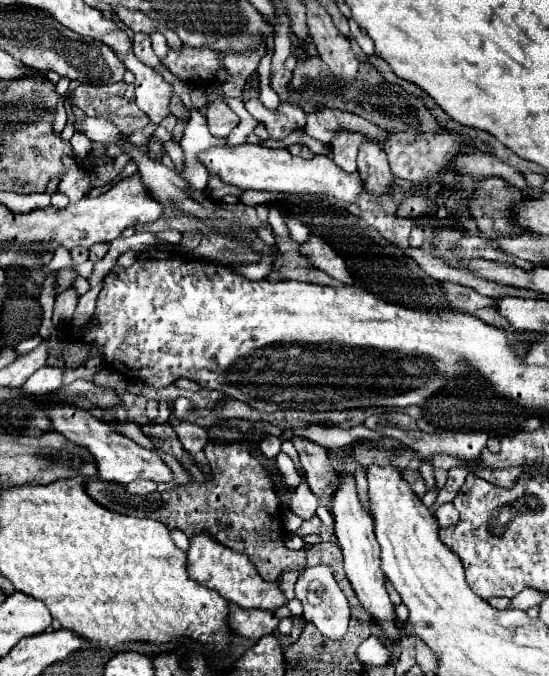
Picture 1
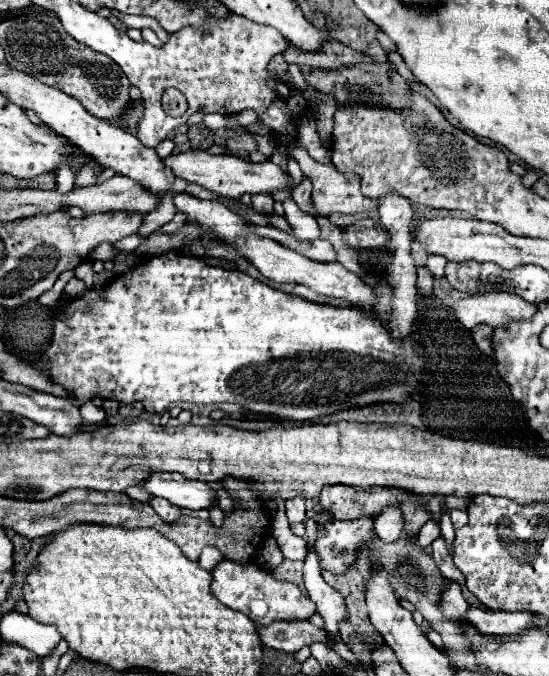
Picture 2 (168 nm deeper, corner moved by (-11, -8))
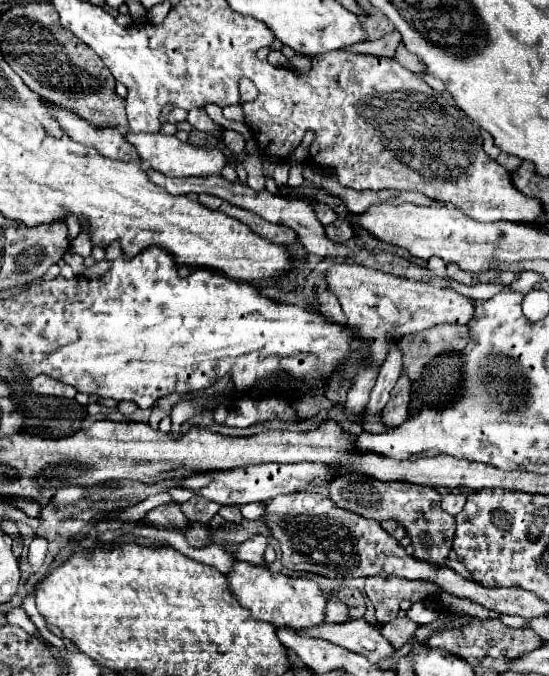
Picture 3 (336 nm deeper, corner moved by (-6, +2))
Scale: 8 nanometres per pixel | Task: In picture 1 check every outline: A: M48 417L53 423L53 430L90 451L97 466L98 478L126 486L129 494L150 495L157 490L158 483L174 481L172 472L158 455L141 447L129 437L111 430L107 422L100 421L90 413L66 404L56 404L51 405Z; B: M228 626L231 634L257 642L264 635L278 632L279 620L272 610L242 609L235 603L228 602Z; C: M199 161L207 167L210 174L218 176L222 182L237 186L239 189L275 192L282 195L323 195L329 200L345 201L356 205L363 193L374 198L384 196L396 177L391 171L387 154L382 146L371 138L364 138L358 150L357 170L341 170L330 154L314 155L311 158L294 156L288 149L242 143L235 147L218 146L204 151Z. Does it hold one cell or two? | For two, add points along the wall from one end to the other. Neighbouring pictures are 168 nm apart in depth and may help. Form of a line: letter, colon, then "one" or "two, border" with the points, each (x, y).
A: two, border (157, 483), (148, 478), (137, 478), (125, 485)
B: one
C: two, border (358, 169), (364, 187), (369, 193)

